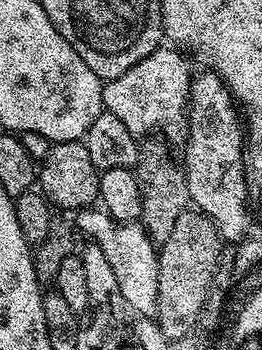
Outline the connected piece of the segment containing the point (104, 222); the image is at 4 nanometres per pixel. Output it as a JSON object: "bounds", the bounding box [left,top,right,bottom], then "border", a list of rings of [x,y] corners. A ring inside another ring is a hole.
{"bounds":[74,209,158,317],"border":[[[85,209],[74,215],[74,227],[81,236],[87,238],[102,249],[106,261],[110,261],[110,269],[118,281],[118,289],[122,289],[122,297],[129,308],[132,307],[140,317],[155,316],[158,305],[158,254],[157,244],[144,232],[139,222],[116,223],[102,209]]]}

